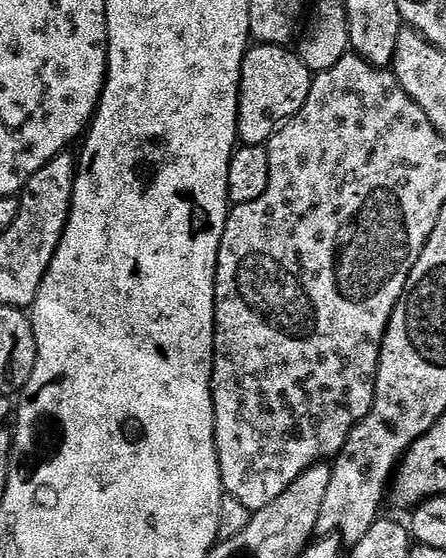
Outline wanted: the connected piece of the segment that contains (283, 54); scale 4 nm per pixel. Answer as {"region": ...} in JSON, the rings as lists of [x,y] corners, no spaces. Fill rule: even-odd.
{"region":[[[252,45],[243,57],[243,71],[239,81],[238,141],[249,146],[263,146],[271,137],[276,123],[298,114],[309,96],[312,81],[312,70],[302,57],[299,59],[291,51],[291,48]]]}

